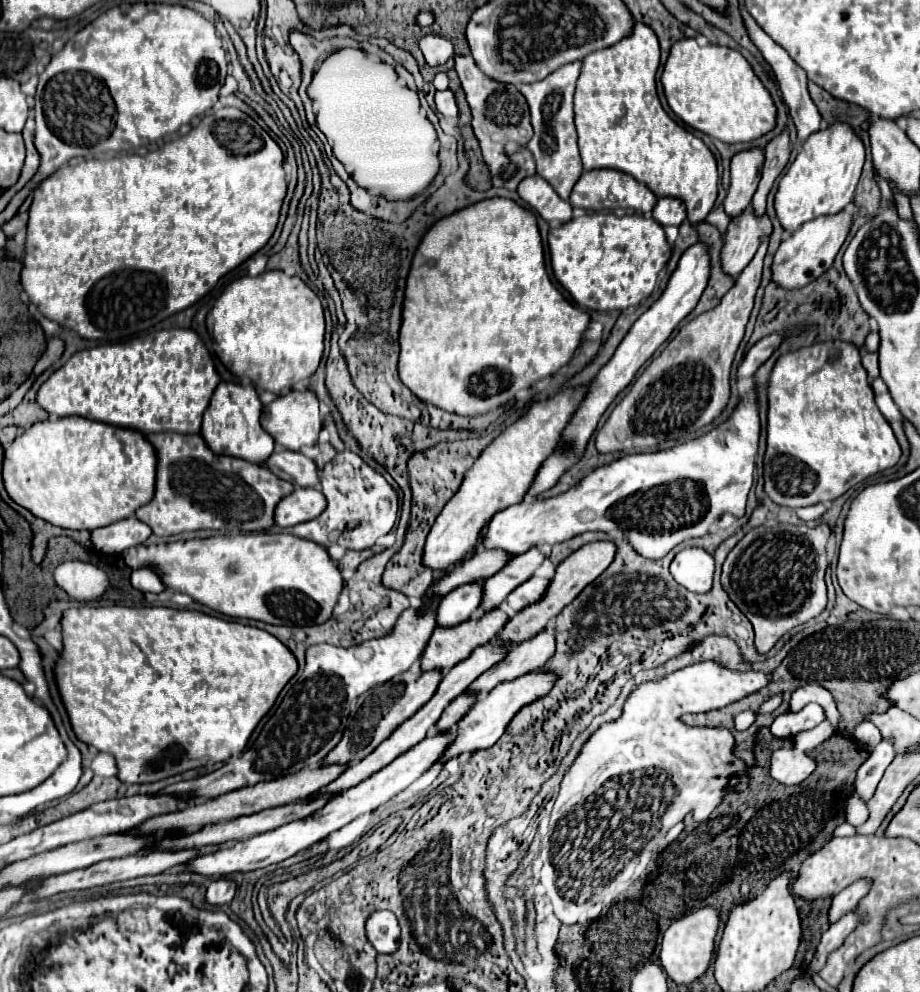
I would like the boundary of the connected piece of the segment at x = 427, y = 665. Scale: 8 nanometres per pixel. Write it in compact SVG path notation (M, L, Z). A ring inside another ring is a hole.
M493 607L485 613L481 613L477 619L469 619L469 621L463 621L463 623L453 625L453 627L435 627L435 631L433 631L433 635L427 643L427 651L423 653L421 669L423 671L431 671L431 669L447 671L455 663L459 663L467 655L471 655L471 651L475 647L479 647L483 643L489 643L489 639L493 639L493 635L497 635L505 627L507 621L509 621L509 615L501 607Z

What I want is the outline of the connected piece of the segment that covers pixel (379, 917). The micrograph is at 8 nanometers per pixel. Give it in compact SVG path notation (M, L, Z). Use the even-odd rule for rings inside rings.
M373 911L367 917L365 931L367 931L367 941L379 953L393 953L397 949L399 925L397 917L391 911Z

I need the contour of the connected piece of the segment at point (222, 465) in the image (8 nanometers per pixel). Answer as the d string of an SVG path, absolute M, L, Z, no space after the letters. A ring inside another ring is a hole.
M151 433L147 439L159 453L157 485L151 503L139 507L135 515L159 537L199 529L267 531L275 525L277 503L295 489L265 465L231 455L215 455L201 435Z

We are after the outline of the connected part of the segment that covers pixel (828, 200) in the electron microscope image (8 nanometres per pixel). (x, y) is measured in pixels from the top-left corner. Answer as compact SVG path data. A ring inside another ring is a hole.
M835 121L829 127L815 131L805 139L803 149L797 159L791 163L789 171L779 181L779 191L775 195L775 211L781 225L787 231L795 231L805 221L823 215L837 213L853 201L853 191L861 177L865 163L865 145L863 139L855 133L849 123Z

